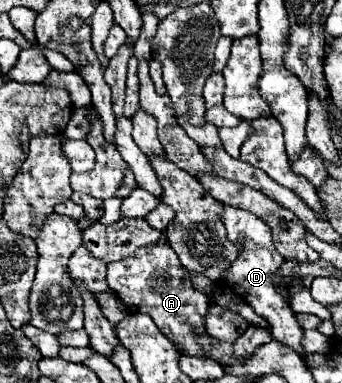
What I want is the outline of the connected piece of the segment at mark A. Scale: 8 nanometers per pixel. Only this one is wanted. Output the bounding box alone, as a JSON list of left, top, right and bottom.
[106,240,208,356]

